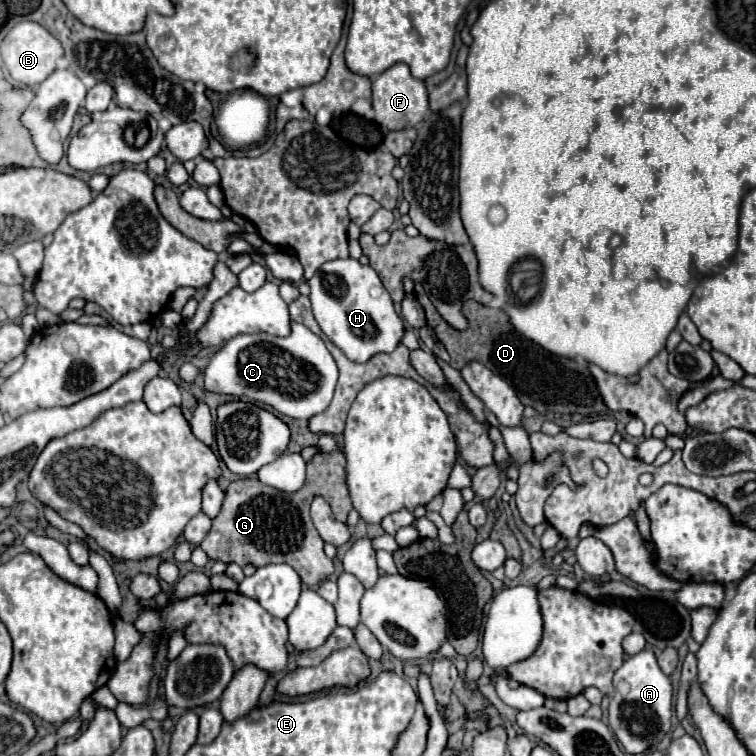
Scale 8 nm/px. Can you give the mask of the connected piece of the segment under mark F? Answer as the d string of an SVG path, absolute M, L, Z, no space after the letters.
M394 64L372 82L372 106L376 112L376 122L386 130L404 130L416 126L428 110L428 94L422 80L410 74L406 64Z

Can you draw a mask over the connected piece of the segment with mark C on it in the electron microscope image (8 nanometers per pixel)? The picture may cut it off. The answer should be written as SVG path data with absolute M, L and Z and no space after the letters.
M292 322L292 332L284 338L272 336L272 334L240 334L232 340L228 340L210 360L210 364L204 370L204 386L210 392L222 392L232 394L234 398L242 398L246 402L266 402L274 406L280 414L310 420L312 416L324 412L328 404L332 402L332 394L338 382L338 366L328 352L326 344L320 336L316 336L310 328L304 324Z

